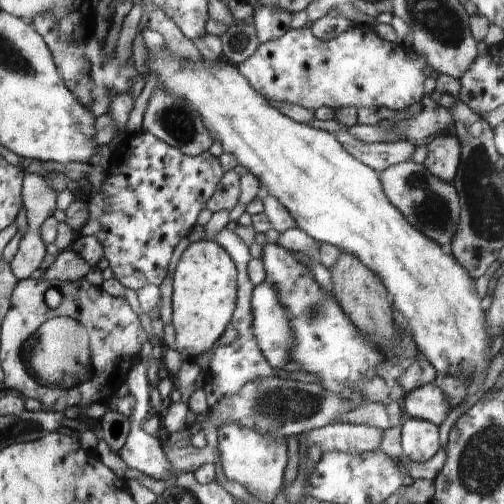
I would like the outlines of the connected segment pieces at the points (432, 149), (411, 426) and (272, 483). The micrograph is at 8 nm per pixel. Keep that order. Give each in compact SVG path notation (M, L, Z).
M438 136L427 144L426 168L436 178L452 183L460 164L461 146L457 136Z
M412 418L401 430L403 454L412 462L428 462L440 448L440 430L433 422Z
M226 422L218 429L218 451L222 472L226 479L242 484L259 500L271 502L282 487L284 468L287 463L286 440L264 438L256 430Z

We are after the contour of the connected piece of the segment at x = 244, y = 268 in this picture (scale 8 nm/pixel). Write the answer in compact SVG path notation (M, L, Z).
M223 228L214 236L216 241L232 258L237 270L237 300L233 312L231 324L238 330L238 337L230 345L217 346L212 350L211 359L207 370L204 372L204 390L208 406L216 406L216 402L224 396L234 396L238 390L242 390L244 384L254 382L256 378L270 378L274 376L272 366L266 362L264 354L260 352L256 338L252 334L252 292L255 287L248 276L248 263L251 256L249 246L234 233L234 231Z

